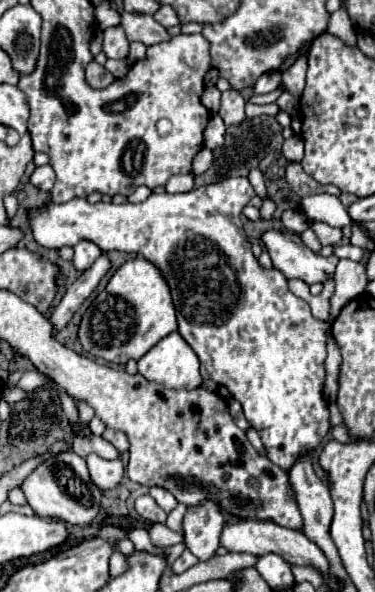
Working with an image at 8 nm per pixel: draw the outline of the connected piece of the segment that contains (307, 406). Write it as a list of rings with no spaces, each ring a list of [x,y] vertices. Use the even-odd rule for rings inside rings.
[[[236,177],[188,193],[150,195],[138,205],[114,205],[104,201],[92,205],[86,199],[72,199],[62,205],[48,201],[42,207],[28,209],[26,215],[34,239],[46,249],[74,247],[78,241],[86,239],[96,243],[102,251],[118,249],[140,253],[152,261],[170,285],[178,315],[178,333],[198,355],[202,379],[212,379],[218,385],[228,387],[232,397],[242,403],[250,425],[258,431],[266,457],[280,469],[290,471],[296,459],[300,455],[312,455],[330,431],[330,411],[322,395],[328,323],[312,317],[310,305],[290,293],[288,283],[278,269],[262,269],[252,255],[240,215],[255,195],[246,177]]]

